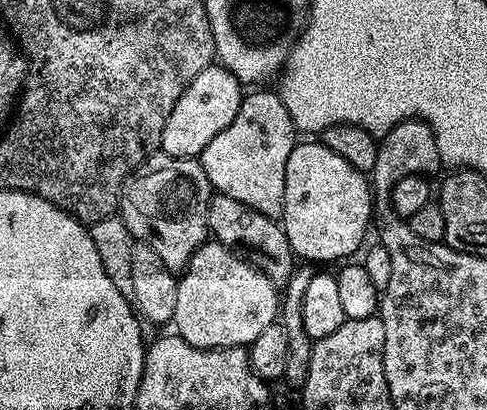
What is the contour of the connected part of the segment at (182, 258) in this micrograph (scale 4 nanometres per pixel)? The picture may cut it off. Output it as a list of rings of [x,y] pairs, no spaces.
[[[155,152],[127,178],[122,186],[120,217],[126,221],[130,234],[143,246],[151,246],[164,260],[168,269],[175,272],[185,271],[190,258],[198,251],[210,234],[208,208],[212,197],[212,187],[198,158],[177,158]]]

